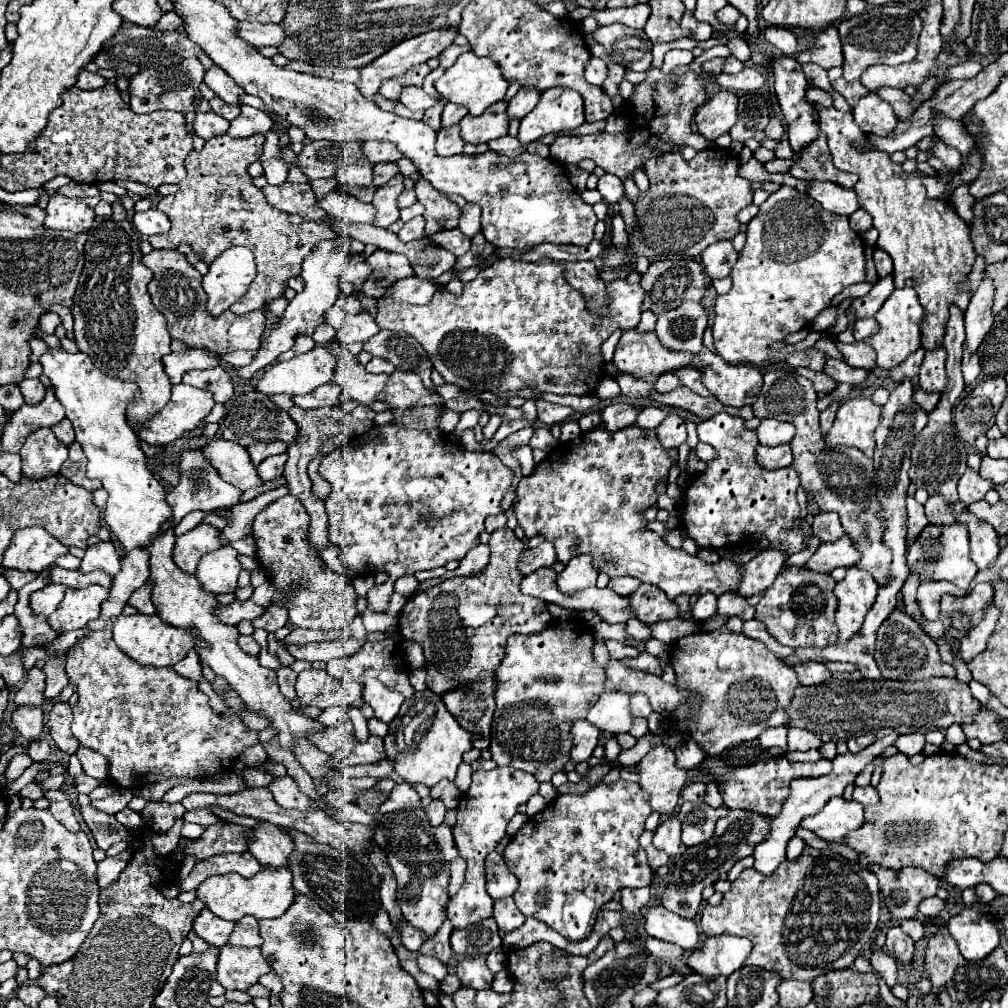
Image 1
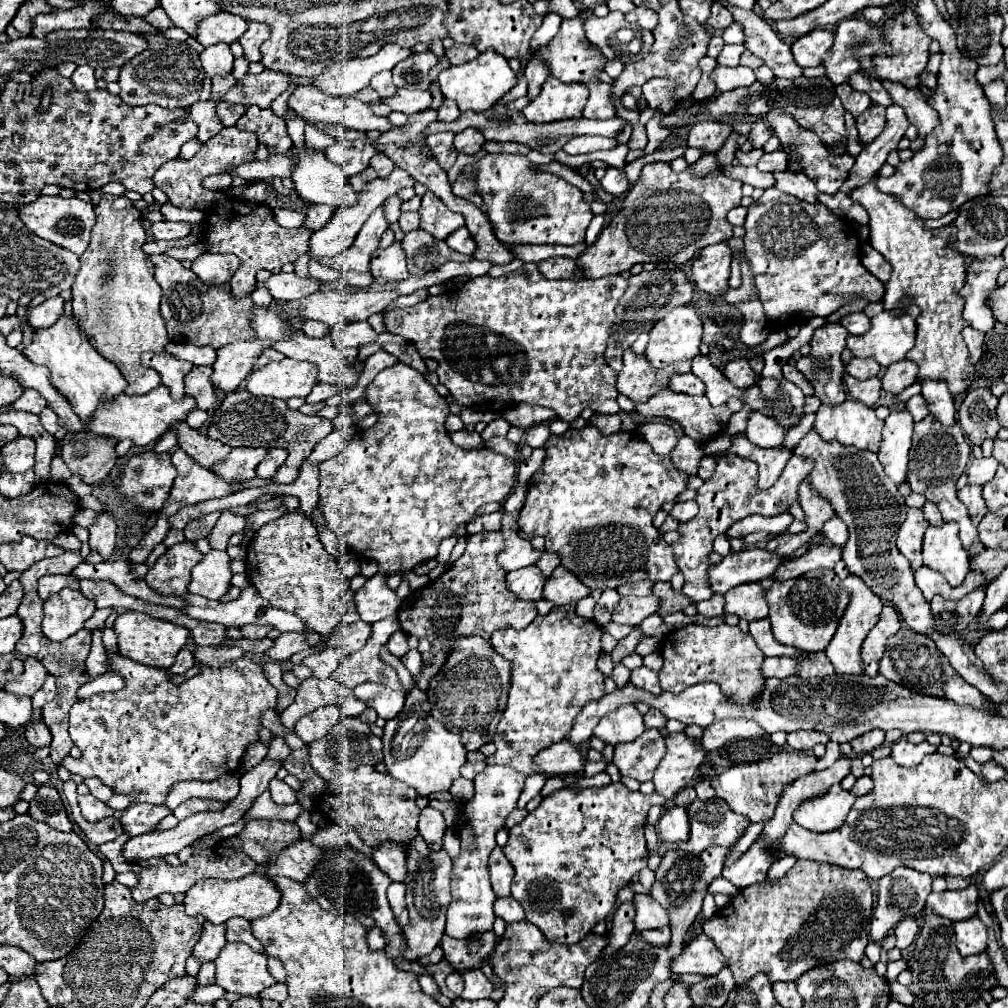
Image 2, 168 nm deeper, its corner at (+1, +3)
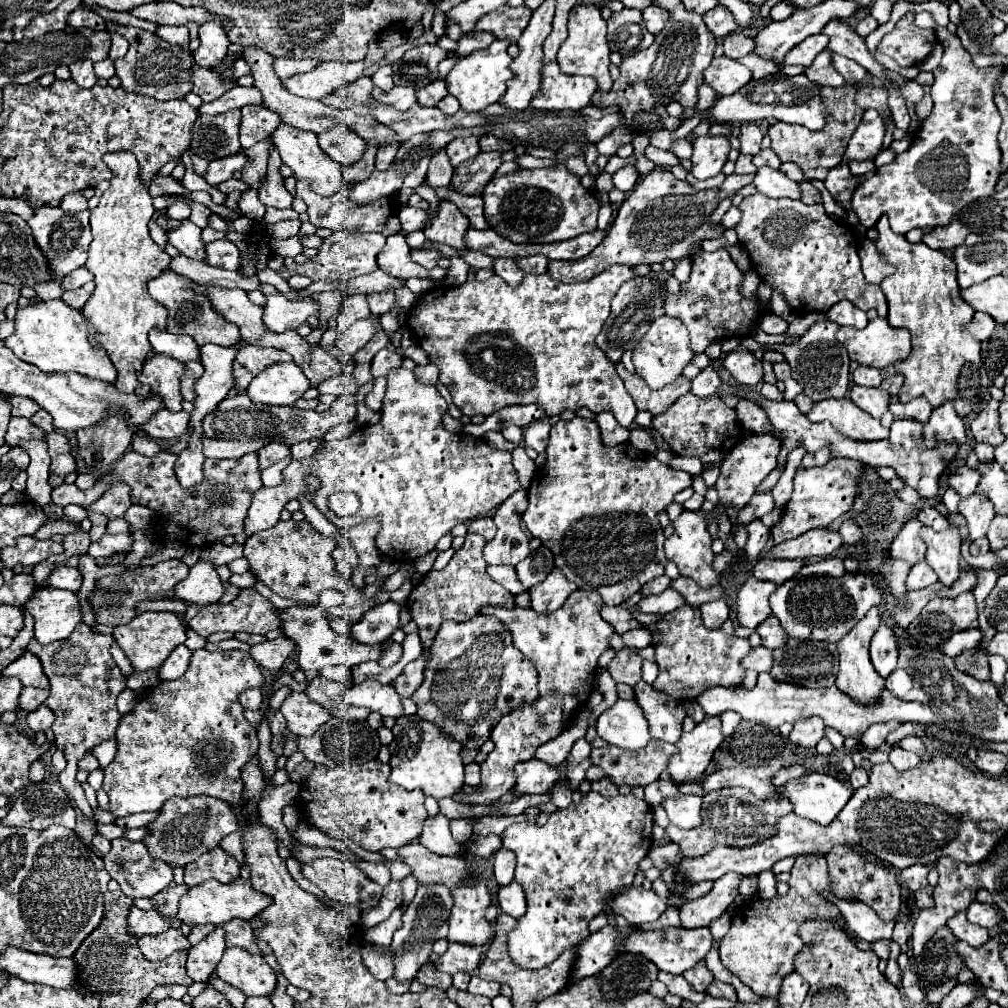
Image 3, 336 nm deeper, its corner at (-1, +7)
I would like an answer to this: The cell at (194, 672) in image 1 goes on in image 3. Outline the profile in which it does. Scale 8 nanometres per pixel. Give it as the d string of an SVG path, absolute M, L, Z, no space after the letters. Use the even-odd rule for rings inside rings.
M179 645L171 653L171 657L161 665L159 679L179 679L179 677L183 677L185 669L189 665L189 657L191 657L191 651L185 645Z

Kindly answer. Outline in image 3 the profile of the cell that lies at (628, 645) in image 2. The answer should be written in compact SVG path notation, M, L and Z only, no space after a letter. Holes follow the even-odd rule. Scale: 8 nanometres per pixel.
M623 647L615 659L609 663L609 673L617 683L627 683L627 685L635 685L641 679L641 663L643 659L639 657L639 653L631 647Z

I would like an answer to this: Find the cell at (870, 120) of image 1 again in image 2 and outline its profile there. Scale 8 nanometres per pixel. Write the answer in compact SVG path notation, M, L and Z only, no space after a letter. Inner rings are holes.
M871 105L865 113L857 117L857 131L861 143L871 143L885 127L885 107Z

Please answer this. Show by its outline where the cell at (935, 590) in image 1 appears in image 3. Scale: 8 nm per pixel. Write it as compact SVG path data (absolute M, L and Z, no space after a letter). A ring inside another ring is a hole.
M919 561L917 565L911 567L911 573L907 577L907 589L915 591L915 589L925 589L929 585L933 585L937 581L935 571L927 565L927 561Z

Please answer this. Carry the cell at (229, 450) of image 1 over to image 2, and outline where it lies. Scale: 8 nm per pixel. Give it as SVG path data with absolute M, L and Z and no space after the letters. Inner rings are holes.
M181 421L181 425L173 425L173 431L177 433L177 445L185 453L189 453L199 465L203 465L207 469L213 463L225 459L227 453L231 451L229 445L223 445L219 441L211 441L205 435L199 435L199 431L191 429L185 421Z

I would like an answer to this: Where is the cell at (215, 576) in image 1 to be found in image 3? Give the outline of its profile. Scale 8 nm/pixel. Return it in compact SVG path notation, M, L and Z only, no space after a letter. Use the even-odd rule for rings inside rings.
M203 559L197 561L191 567L189 577L175 587L175 597L197 605L217 603L221 595L223 595L223 583L217 575L217 567L211 561Z

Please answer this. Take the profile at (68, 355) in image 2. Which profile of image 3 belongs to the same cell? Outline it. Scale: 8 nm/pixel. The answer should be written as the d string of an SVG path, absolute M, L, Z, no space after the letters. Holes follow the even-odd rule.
M43 301L39 305L23 307L15 317L15 333L5 339L5 345L23 361L37 365L43 371L73 371L85 377L95 377L101 381L115 381L117 369L111 359L97 343L93 345L89 339L95 335L95 327L79 309L69 307L65 301Z

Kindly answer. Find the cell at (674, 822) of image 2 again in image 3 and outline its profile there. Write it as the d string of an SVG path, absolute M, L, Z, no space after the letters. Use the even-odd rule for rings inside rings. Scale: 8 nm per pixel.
M683 795L679 799L667 799L663 801L663 807L669 815L671 825L677 825L681 829L693 829L701 825L701 797L697 795Z

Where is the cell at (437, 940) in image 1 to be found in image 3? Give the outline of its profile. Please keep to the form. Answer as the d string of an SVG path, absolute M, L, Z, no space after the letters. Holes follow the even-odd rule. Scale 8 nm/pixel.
M431 962L425 963L419 969L419 973L417 973L415 979L419 979L421 983L425 983L425 985L429 985L429 987L439 987L439 989L443 989L443 991L447 991L447 989L451 987L451 975L441 973Z

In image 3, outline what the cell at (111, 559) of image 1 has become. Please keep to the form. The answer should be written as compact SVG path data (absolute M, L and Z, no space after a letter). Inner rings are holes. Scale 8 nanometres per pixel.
M119 483L119 485L115 485L115 489L109 489L107 493L103 493L87 509L91 513L101 513L107 519L115 519L115 517L123 517L123 513L129 509L129 505L131 505L129 489L127 489L127 485Z

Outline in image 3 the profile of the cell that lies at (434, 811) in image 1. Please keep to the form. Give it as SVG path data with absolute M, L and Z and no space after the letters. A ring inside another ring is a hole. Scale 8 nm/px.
M443 813L427 817L425 825L423 825L423 833L419 837L419 843L437 855L457 855L459 845L451 837L449 823L451 821Z

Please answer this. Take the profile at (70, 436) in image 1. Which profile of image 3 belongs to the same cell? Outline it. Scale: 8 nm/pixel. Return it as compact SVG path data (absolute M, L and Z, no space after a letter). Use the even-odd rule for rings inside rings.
M39 409L39 411L31 417L31 423L37 425L37 427L41 427L41 429L45 429L47 433L49 433L49 431L55 431L53 421L51 421L51 415L49 415L47 411L43 411L43 409Z

